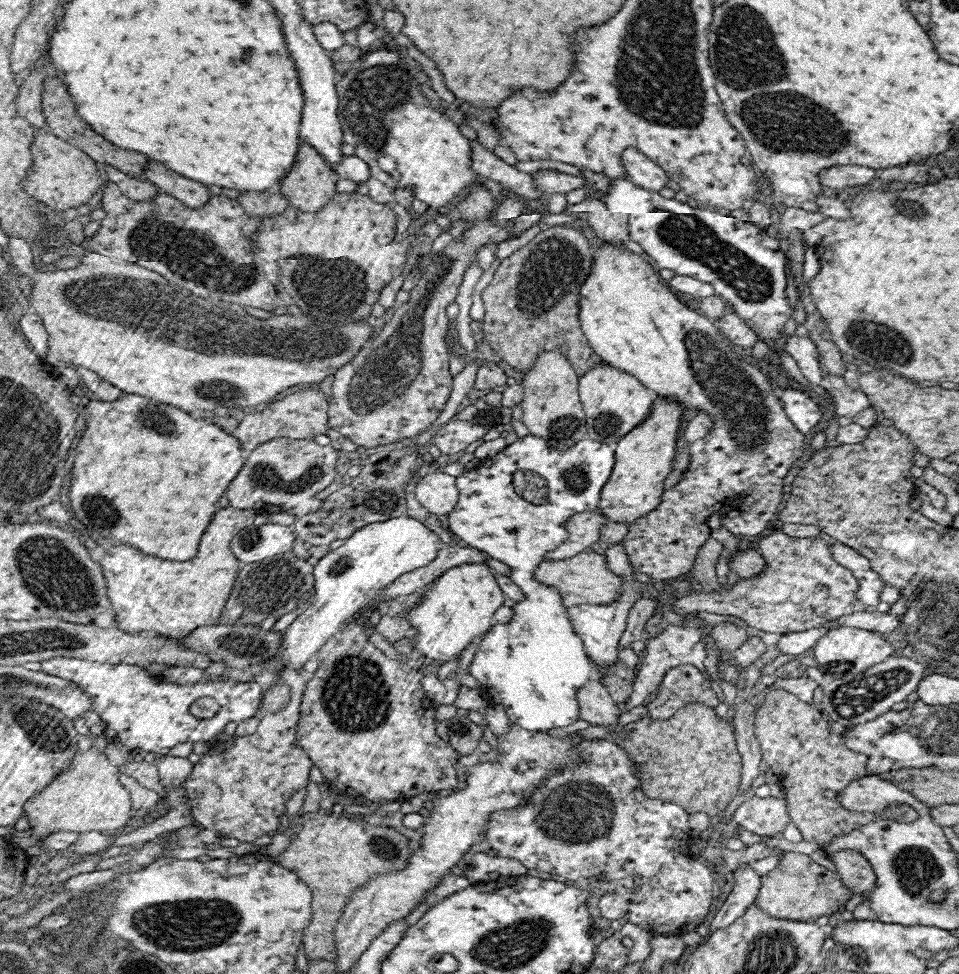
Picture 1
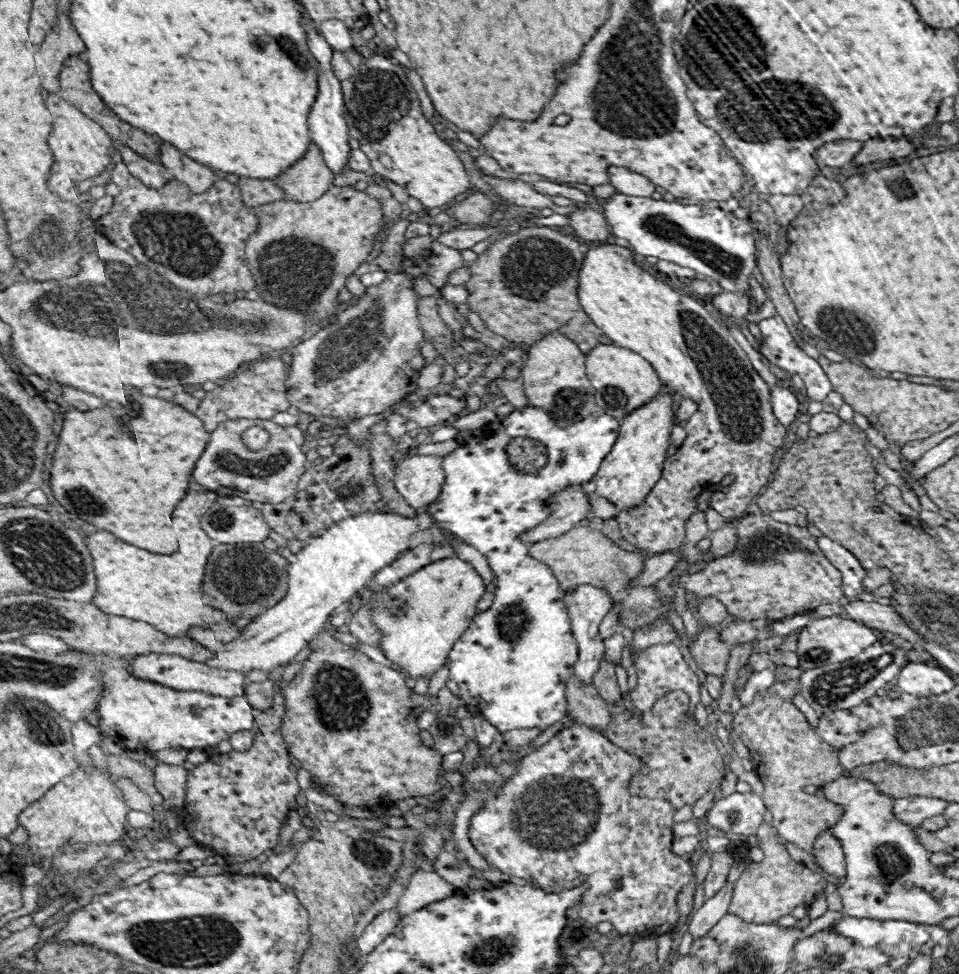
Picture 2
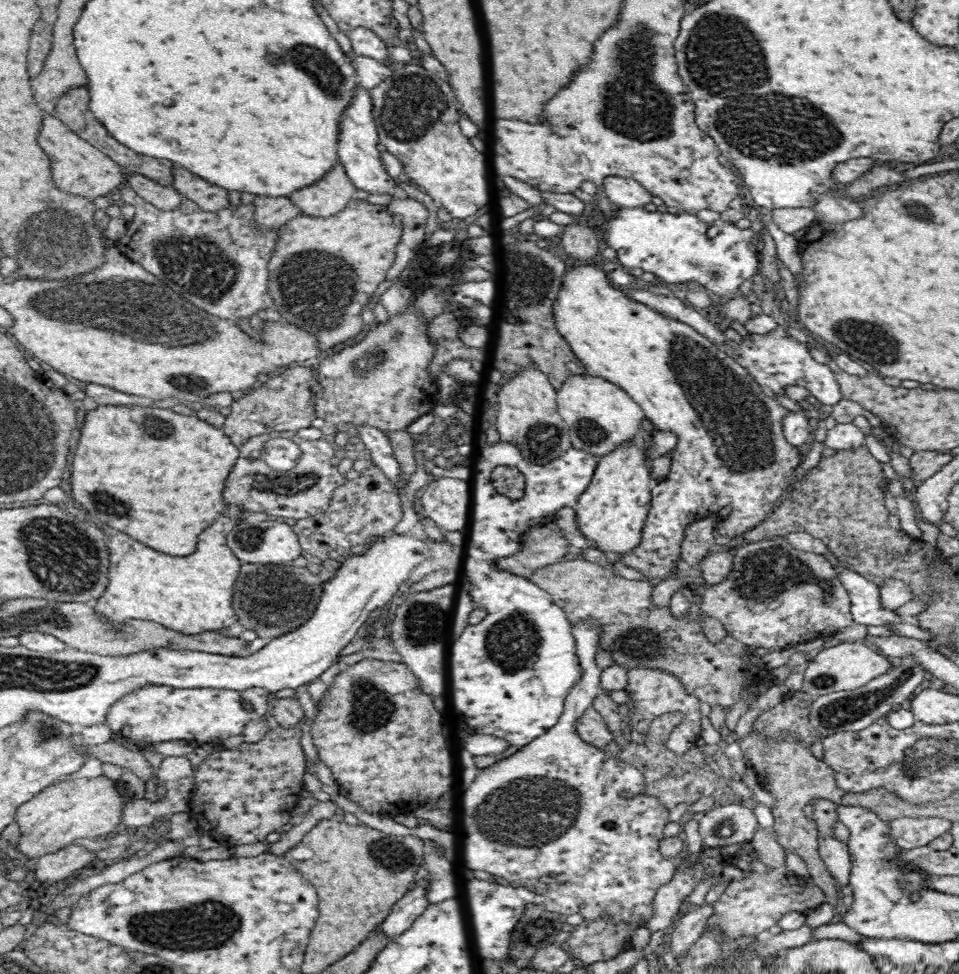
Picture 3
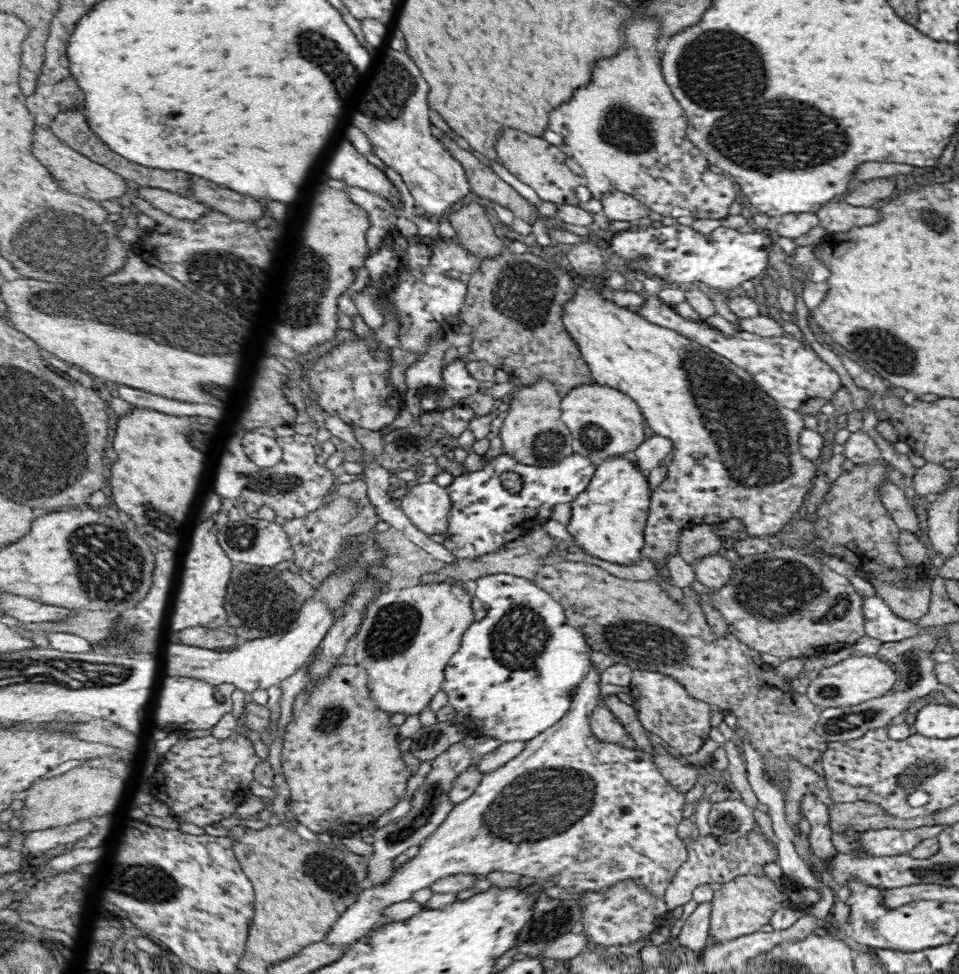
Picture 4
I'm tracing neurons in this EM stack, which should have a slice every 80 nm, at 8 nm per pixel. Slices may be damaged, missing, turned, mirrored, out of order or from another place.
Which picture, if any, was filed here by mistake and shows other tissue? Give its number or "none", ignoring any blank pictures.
none

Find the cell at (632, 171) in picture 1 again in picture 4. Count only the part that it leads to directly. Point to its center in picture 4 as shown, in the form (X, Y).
(617, 207)

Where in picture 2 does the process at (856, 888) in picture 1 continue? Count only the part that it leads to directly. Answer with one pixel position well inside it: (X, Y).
(828, 854)

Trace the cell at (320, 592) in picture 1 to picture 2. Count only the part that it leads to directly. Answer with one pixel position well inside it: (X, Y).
(328, 573)

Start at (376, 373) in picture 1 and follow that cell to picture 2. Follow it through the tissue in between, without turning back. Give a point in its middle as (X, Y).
(364, 363)

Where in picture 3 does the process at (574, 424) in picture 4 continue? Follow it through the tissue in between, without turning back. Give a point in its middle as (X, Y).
(600, 416)

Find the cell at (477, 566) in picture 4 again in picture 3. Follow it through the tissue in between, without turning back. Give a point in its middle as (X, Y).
(545, 545)

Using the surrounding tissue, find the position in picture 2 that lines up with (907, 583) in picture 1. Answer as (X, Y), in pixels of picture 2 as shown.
(880, 571)

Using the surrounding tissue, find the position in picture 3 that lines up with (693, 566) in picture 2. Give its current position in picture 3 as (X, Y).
(693, 596)

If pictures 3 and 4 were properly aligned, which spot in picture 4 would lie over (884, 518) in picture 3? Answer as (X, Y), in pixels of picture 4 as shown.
(897, 533)

